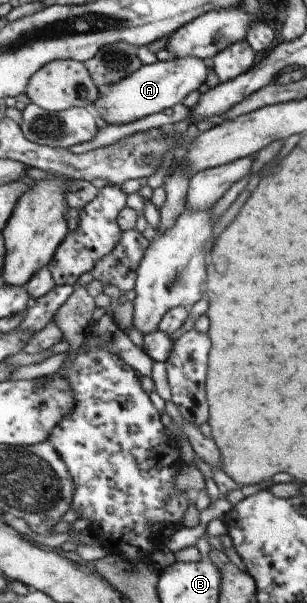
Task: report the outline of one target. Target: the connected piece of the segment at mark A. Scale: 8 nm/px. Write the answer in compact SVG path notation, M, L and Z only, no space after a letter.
M174 58L169 61L156 61L151 65L144 65L133 75L127 76L119 83L111 85L109 91L100 94L92 104L92 110L105 124L130 124L142 120L150 114L172 109L178 102L182 102L190 92L198 90L206 84L210 69L207 61L199 58Z

